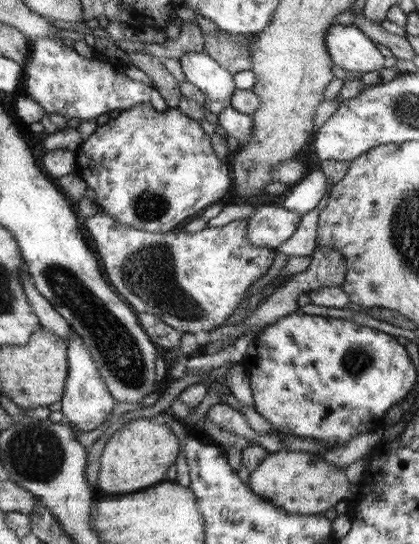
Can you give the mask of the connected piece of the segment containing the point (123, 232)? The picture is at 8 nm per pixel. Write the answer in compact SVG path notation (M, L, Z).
M98 211L86 218L83 225L86 225L85 229L95 241L95 249L101 257L109 283L125 303L136 313L151 313L184 334L211 332L223 326L235 309L240 307L241 300L253 283L269 271L277 253L276 250L259 247L249 241L247 219L234 220L219 227L207 227L195 233L153 233L119 223L109 214Z

